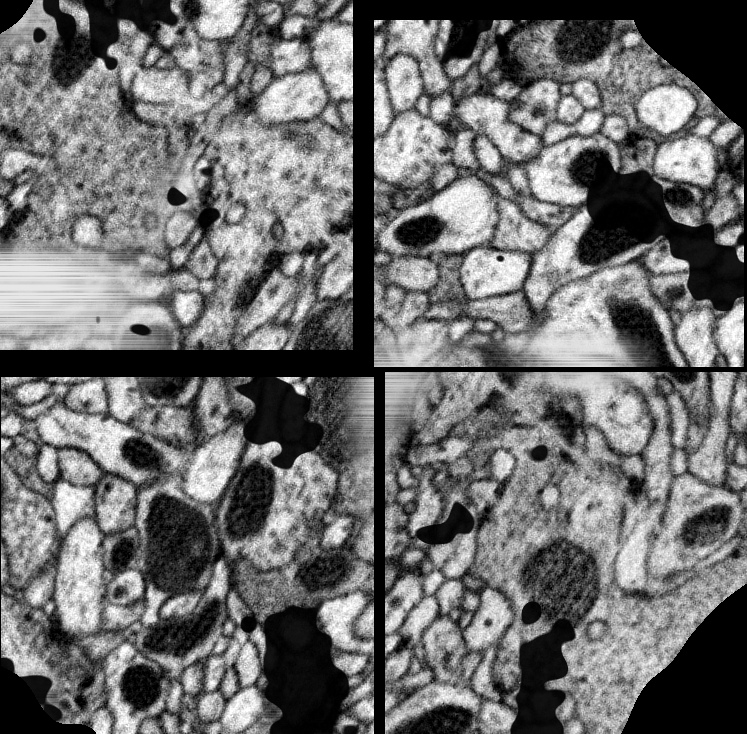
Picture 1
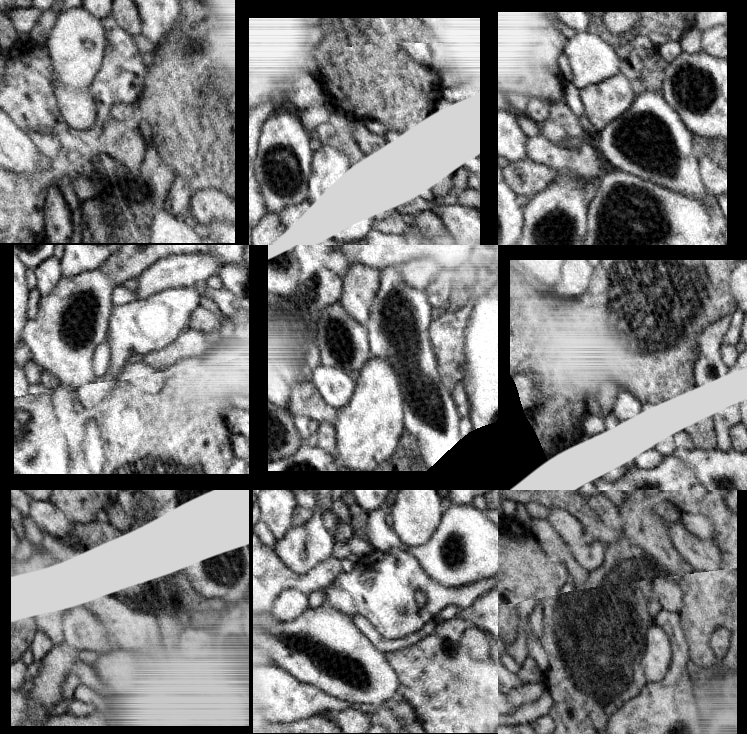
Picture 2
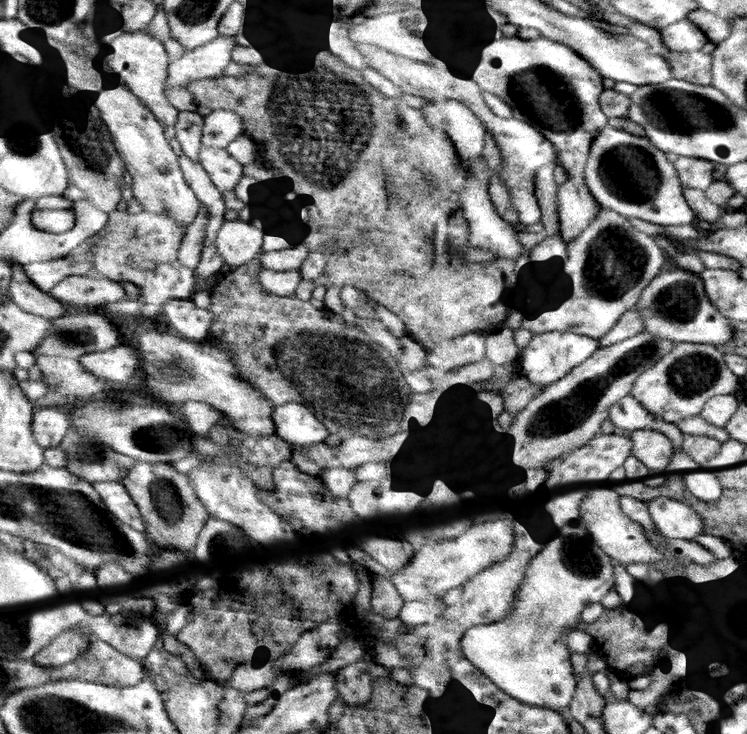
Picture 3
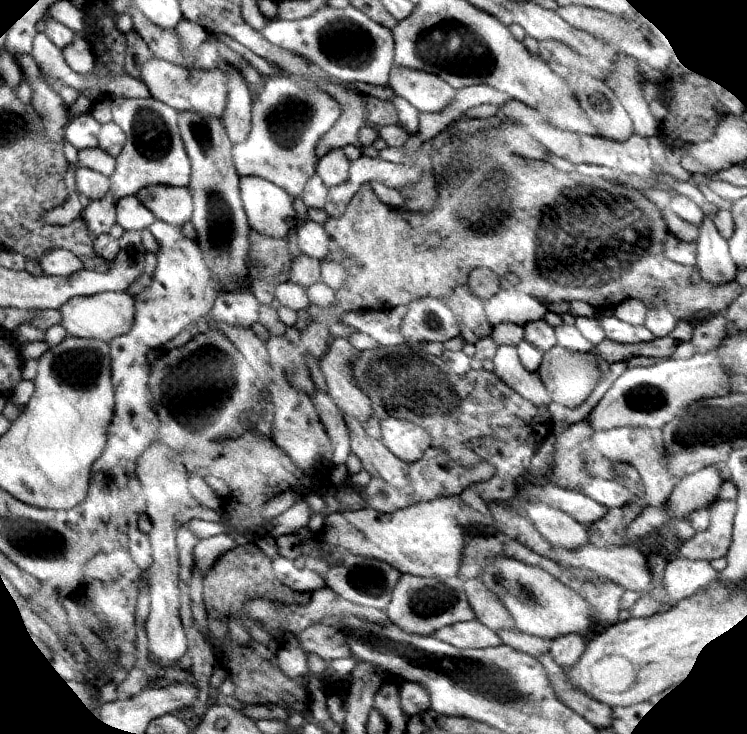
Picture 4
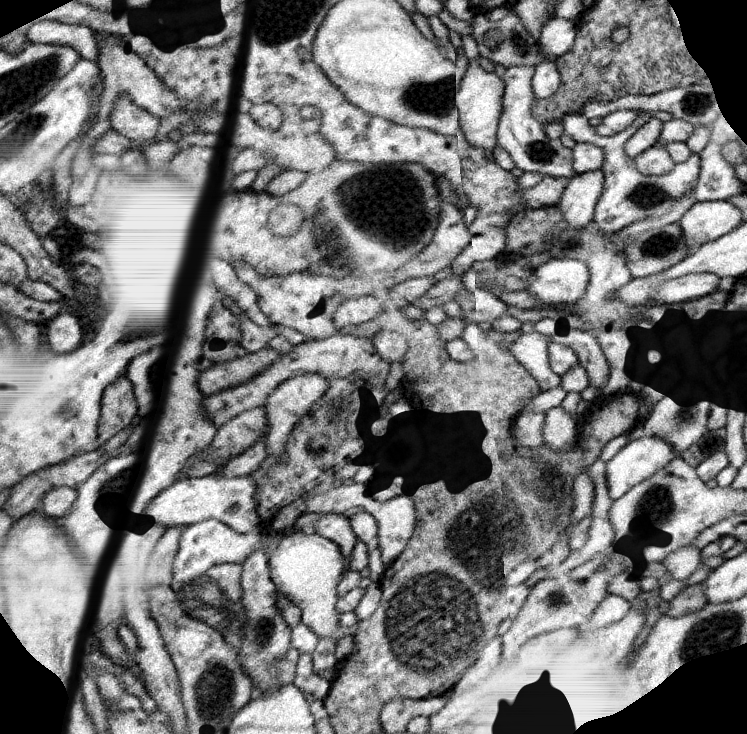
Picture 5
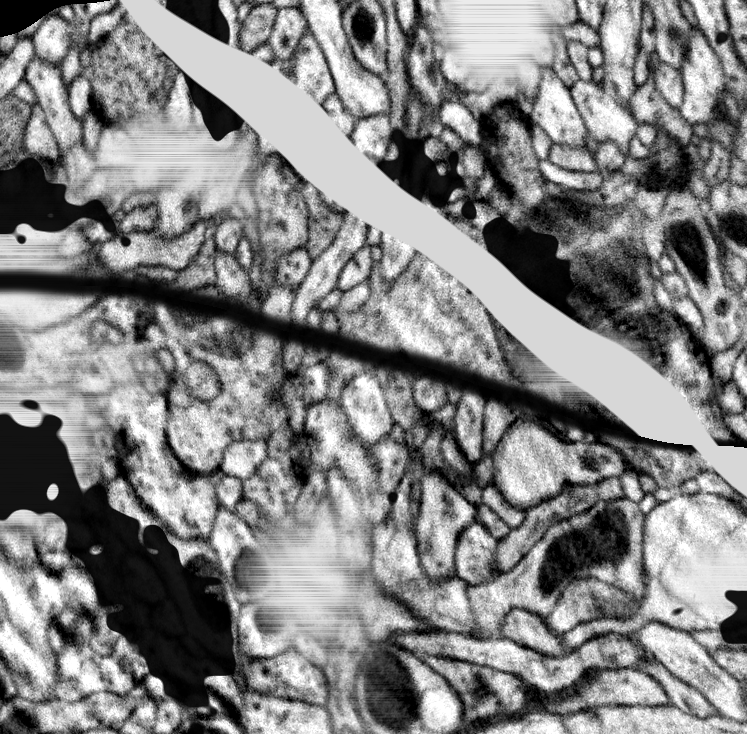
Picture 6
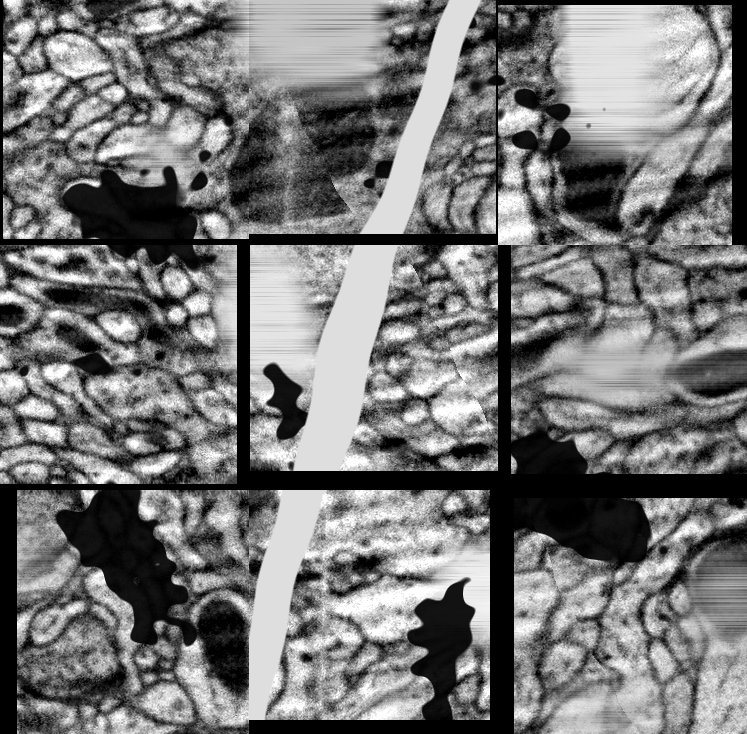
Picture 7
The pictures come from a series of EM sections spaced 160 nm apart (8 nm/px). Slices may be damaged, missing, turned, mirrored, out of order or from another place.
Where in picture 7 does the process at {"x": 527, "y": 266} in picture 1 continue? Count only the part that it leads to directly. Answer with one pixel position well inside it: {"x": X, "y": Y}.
{"x": 121, "y": 327}

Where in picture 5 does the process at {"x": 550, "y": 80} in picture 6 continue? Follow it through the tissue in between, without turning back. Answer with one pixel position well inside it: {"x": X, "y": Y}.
{"x": 641, "y": 458}

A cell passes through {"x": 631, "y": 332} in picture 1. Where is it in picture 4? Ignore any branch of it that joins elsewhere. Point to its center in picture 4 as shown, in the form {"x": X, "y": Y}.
{"x": 288, "y": 121}

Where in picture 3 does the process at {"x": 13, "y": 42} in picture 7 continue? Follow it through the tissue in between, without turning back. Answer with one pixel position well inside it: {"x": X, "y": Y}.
{"x": 734, "y": 61}

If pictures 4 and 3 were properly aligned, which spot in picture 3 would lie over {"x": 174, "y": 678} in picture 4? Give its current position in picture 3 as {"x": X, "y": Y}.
{"x": 282, "y": 708}

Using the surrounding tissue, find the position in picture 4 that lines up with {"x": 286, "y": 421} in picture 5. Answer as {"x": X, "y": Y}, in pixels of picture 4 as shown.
{"x": 432, "y": 433}

